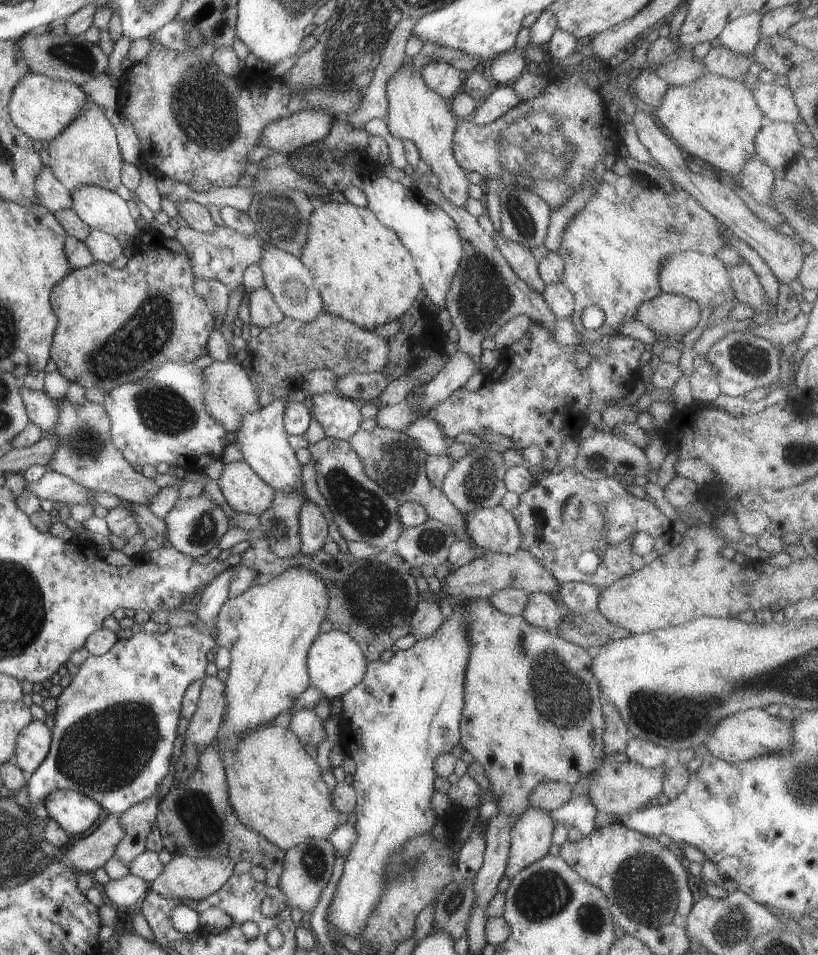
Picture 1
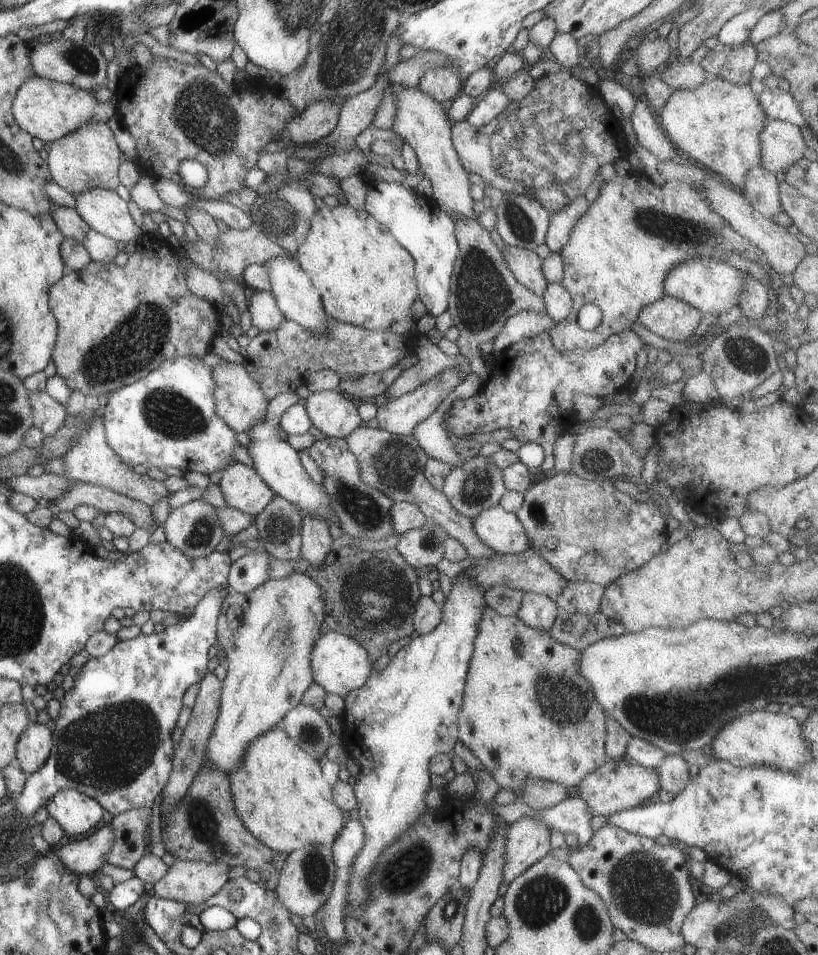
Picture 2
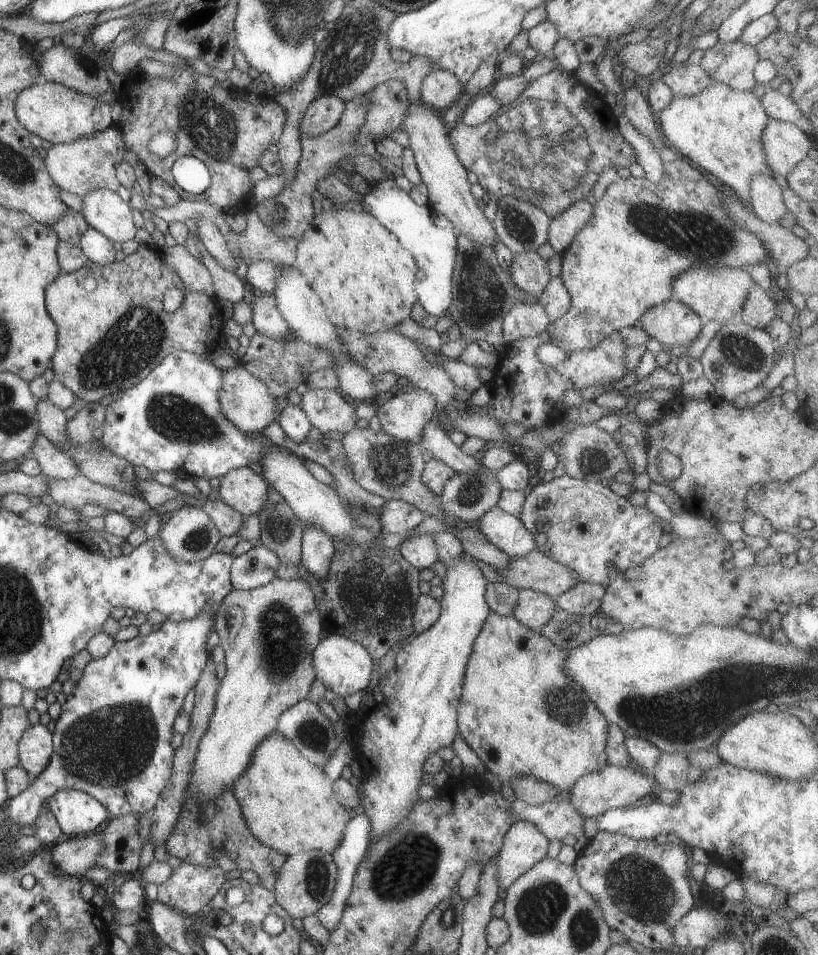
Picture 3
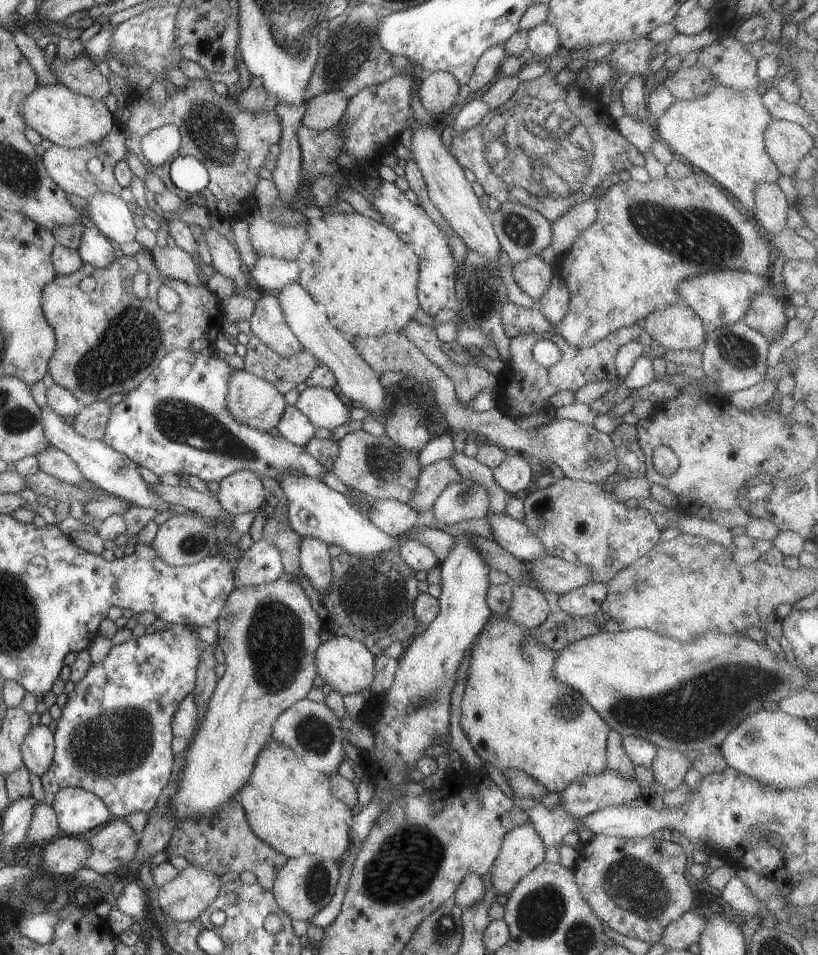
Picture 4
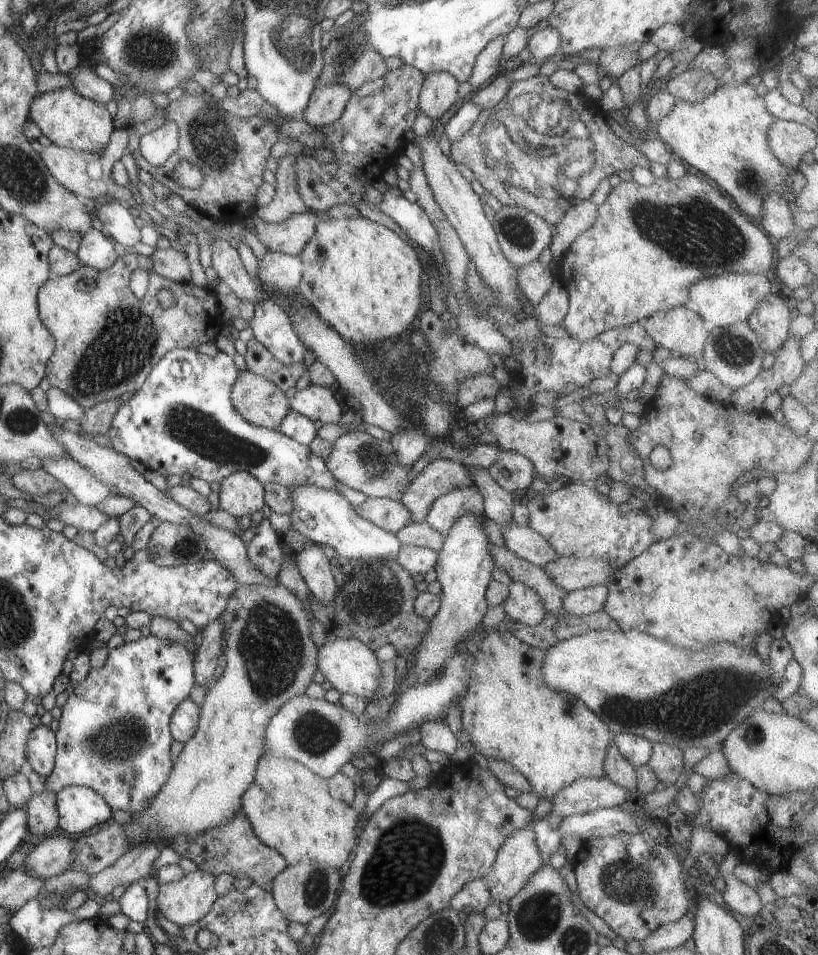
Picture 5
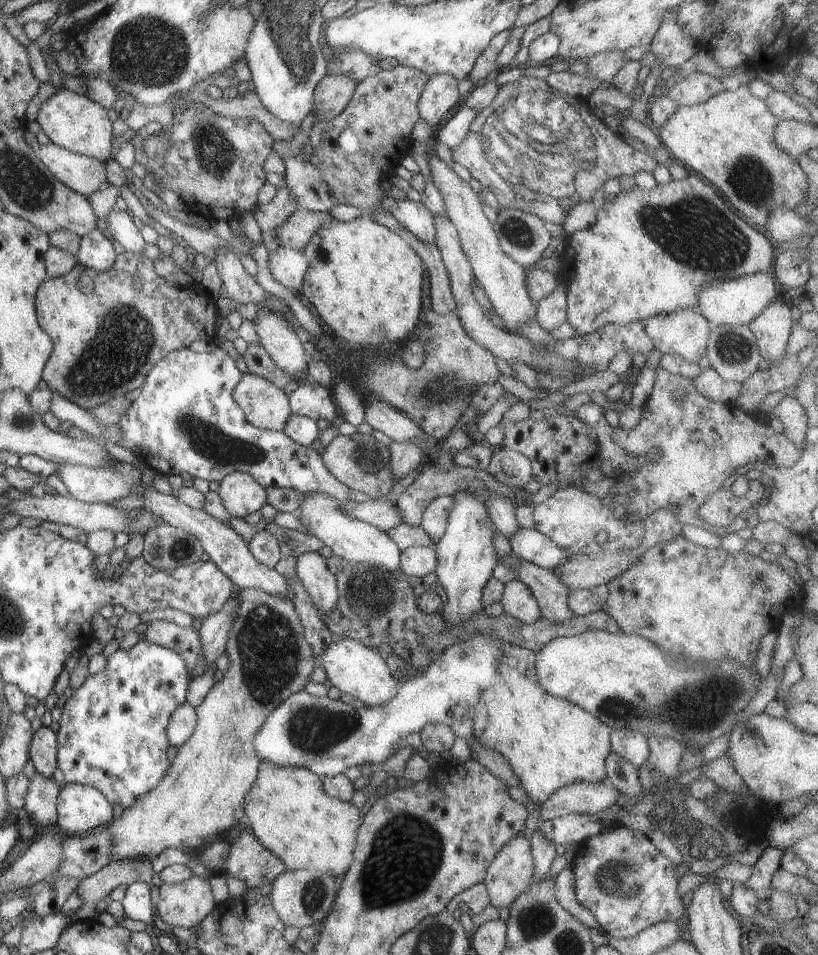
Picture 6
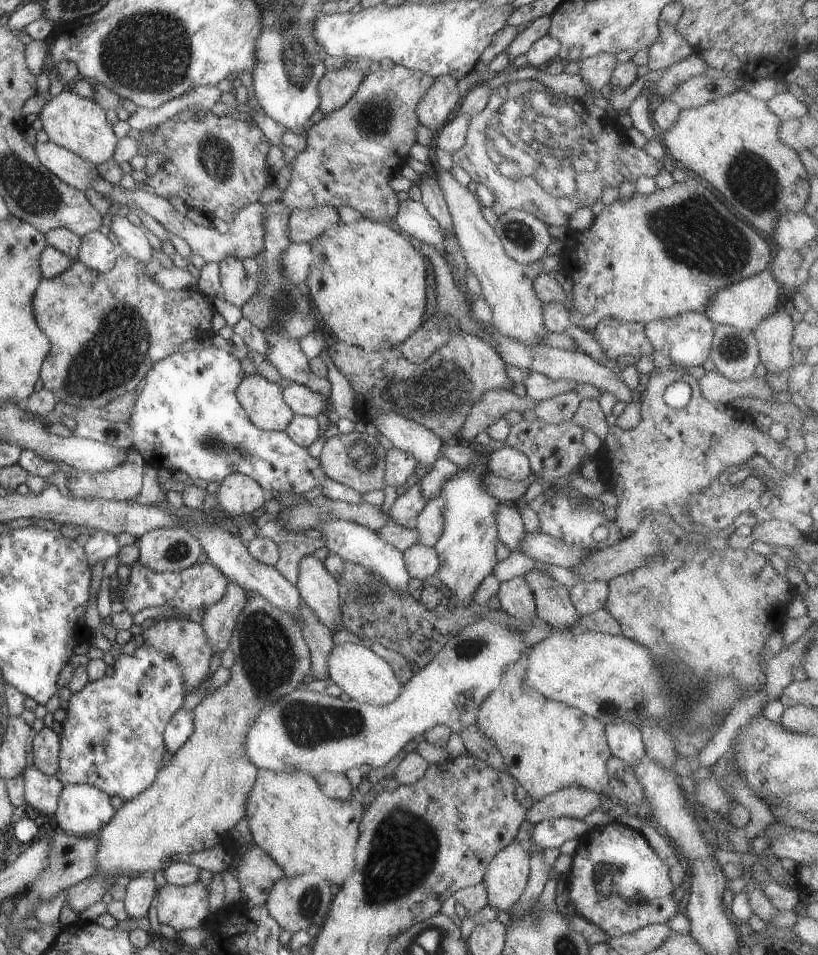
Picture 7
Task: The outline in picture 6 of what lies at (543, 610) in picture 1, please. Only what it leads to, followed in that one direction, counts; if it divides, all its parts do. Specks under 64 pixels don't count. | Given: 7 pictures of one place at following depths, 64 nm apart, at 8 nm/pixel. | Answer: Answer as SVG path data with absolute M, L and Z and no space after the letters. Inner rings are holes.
M513 579L504 584L503 594L499 600L502 612L525 624L539 620L540 612L535 598L529 588Z

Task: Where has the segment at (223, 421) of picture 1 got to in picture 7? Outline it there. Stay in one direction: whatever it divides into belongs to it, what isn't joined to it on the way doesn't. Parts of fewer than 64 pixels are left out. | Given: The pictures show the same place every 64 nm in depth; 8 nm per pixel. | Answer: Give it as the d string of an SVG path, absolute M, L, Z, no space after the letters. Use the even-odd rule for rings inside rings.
M258 374L248 375L239 382L236 398L257 429L284 431L295 414L283 401L282 390Z

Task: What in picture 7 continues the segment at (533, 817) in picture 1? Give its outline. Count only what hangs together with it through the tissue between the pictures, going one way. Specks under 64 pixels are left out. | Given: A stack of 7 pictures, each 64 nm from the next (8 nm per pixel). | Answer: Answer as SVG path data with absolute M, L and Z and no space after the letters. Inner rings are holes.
M511 842L489 860L482 883L493 910L508 911L515 904L527 882L529 859L525 844Z

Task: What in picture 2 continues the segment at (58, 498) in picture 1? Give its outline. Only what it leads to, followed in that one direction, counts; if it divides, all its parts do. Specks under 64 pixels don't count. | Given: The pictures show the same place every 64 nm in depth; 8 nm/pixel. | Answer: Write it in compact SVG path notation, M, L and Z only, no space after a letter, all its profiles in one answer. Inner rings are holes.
M47 472L37 477L31 477L24 473L23 475L11 476L4 480L4 484L8 485L8 488L13 493L29 496L36 502L40 498L46 501L61 498L62 492L70 487L70 482L68 478Z

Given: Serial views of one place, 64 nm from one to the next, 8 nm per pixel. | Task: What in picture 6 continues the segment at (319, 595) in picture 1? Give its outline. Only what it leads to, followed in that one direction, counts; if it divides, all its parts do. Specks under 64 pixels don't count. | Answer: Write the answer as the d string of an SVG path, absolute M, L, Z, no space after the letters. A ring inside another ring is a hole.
M241 588L237 591L237 610L229 626L229 638L225 644L229 661L222 678L215 681L201 703L195 707L196 725L193 734L178 747L169 768L161 780L147 794L139 796L131 808L124 808L106 825L111 840L111 861L119 858L153 860L162 850L175 848L181 852L196 852L199 846L211 842L215 836L227 832L243 816L245 793L256 779L259 758L253 748L253 736L261 728L265 717L285 698L303 691L310 674L317 666L316 658L303 636L303 628L289 598L271 596L257 588Z

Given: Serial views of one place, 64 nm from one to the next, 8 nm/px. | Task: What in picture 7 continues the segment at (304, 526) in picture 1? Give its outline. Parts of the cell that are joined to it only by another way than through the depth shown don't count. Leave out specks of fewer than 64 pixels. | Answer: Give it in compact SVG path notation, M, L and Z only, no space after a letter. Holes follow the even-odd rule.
M313 555L301 558L295 584L300 600L325 629L334 634L342 622L338 587Z

